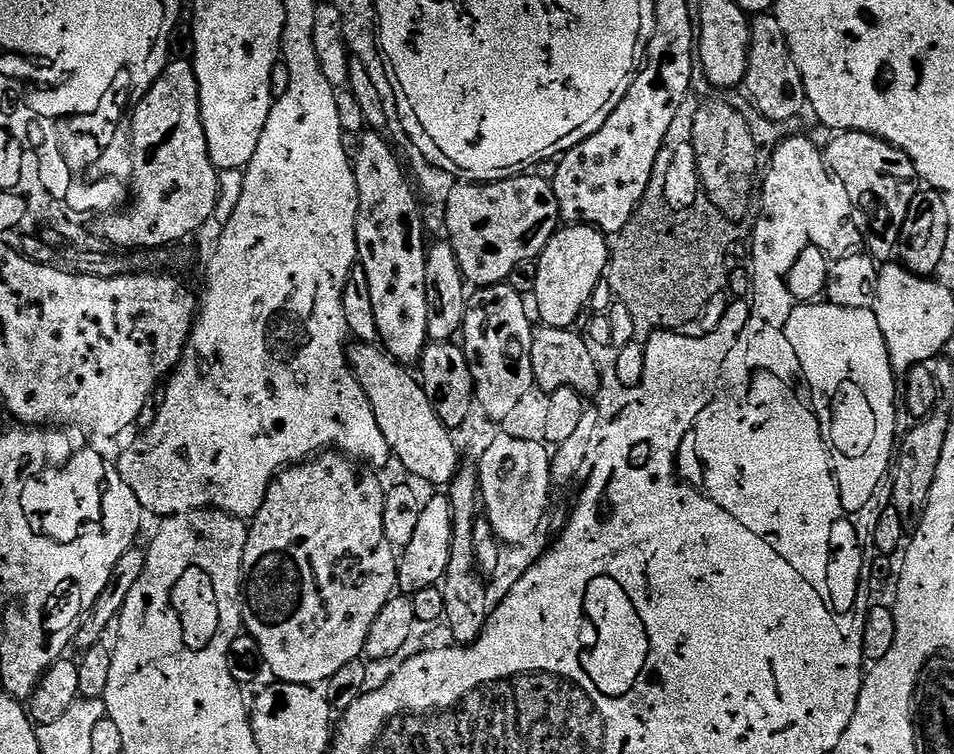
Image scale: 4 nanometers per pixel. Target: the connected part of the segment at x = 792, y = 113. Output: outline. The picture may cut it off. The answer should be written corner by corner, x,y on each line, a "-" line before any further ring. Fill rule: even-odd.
756,14
751,17
748,34
748,67
743,87
759,115
766,120
795,120
805,111
808,95
802,82
802,74
795,65
786,34
774,14

